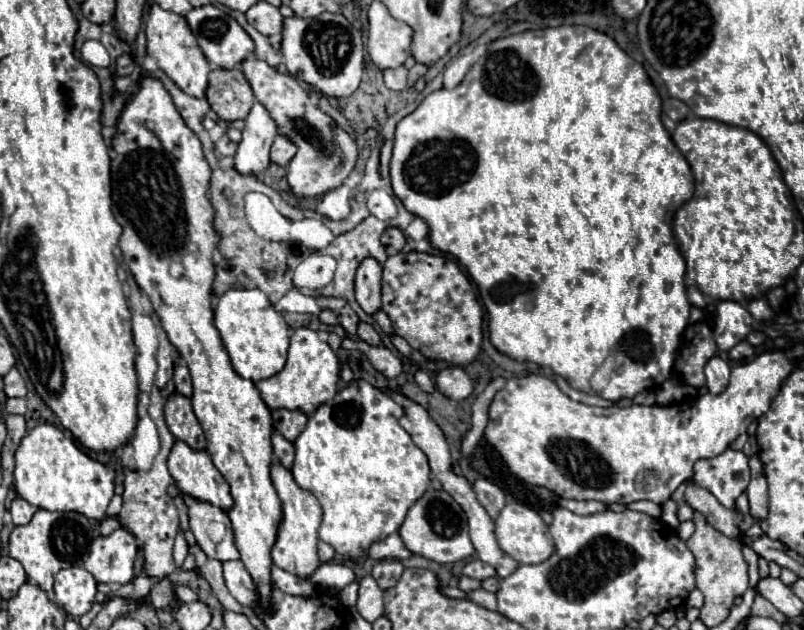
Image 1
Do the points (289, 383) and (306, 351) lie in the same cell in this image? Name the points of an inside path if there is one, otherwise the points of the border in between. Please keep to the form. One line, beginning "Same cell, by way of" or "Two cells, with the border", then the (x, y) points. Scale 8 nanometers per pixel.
Same cell, by way of (288, 375)

